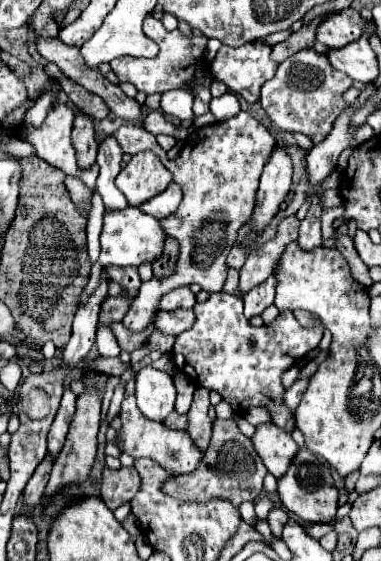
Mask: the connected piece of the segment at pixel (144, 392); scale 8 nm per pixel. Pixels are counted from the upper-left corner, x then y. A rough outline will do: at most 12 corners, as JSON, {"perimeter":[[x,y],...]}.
{"perimeter":[[152,366],[136,374],[140,412],[162,422],[174,410],[172,376]]}

